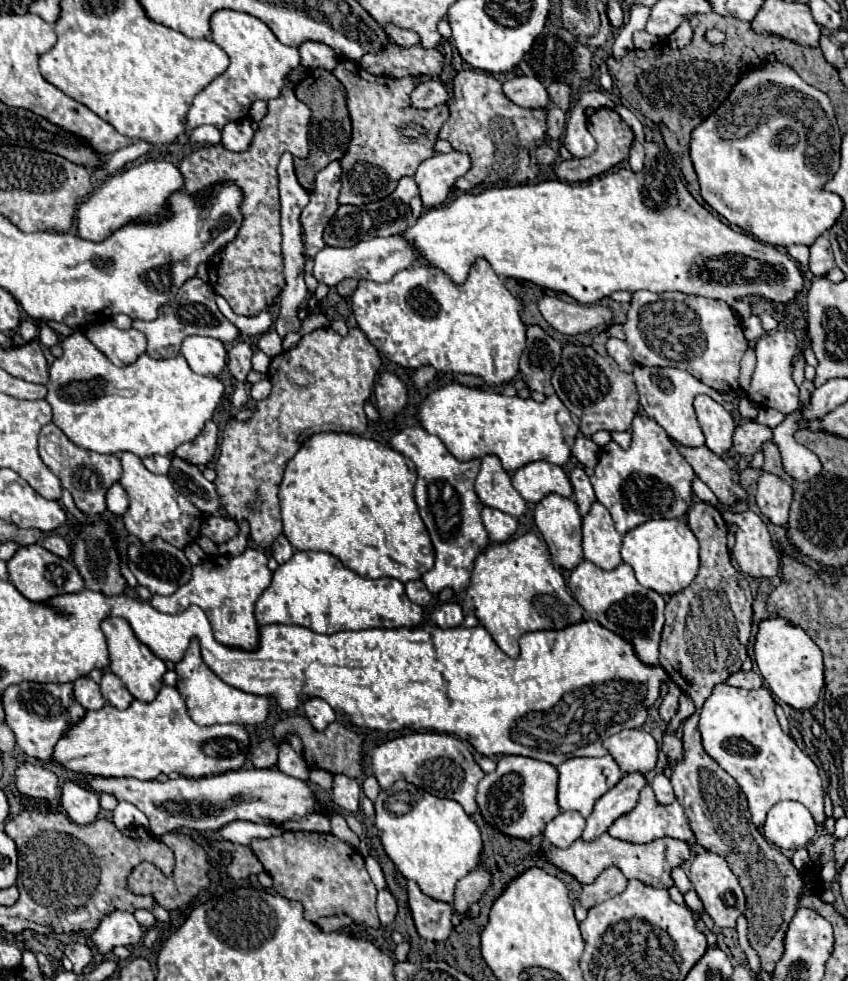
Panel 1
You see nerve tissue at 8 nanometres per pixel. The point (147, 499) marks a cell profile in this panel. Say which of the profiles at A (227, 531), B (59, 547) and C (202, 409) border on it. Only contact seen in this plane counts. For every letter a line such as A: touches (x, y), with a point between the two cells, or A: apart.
A: touches (201, 525)
B: apart
C: touches (133, 453)

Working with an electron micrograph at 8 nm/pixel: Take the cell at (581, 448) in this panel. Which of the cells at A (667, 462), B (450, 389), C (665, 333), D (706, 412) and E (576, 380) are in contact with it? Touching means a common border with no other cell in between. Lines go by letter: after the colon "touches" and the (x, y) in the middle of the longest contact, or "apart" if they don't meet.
A: touches (598, 457)
B: touches (571, 448)
C: apart
D: apart
E: touches (584, 435)

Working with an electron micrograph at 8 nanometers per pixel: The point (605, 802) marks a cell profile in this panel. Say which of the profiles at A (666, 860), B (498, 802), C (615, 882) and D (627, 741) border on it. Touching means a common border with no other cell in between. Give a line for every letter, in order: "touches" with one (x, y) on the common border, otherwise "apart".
A: touches (594, 839)
B: apart
C: apart
D: touches (635, 771)

